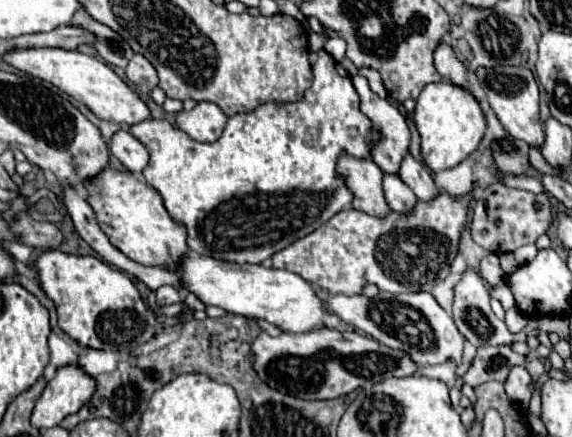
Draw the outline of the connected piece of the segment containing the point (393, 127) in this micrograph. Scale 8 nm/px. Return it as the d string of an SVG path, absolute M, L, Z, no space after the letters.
M353 76L353 86L357 90L357 94L361 96L361 112L371 120L371 126L373 130L379 132L379 140L371 146L371 160L387 174L397 174L399 172L399 166L401 166L401 160L403 156L407 154L409 150L409 140L411 140L411 132L407 128L407 122L405 122L405 116L399 112L399 108L395 104L391 104L389 100L383 100L379 98L377 94L371 92L367 80L363 76Z

